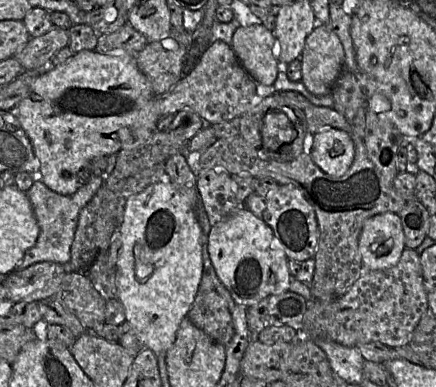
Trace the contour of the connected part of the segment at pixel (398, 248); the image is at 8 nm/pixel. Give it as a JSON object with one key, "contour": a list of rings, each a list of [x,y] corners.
{"contour":[[[385,212],[366,219],[358,246],[363,266],[372,270],[384,270],[395,266],[406,248],[399,215]]]}

